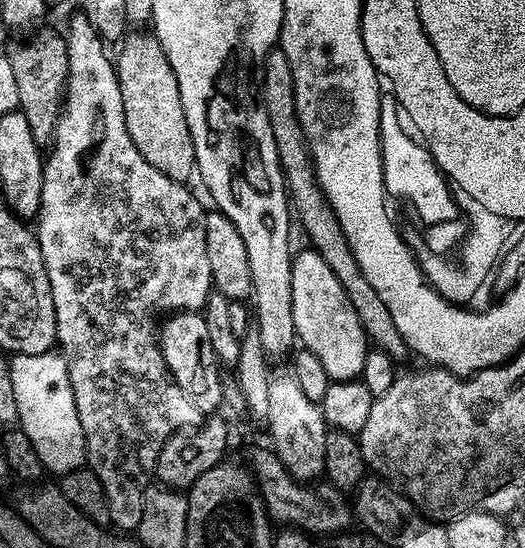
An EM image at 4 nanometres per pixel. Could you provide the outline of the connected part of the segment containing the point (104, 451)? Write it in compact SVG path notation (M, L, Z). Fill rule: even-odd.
M111 55L107 56L104 60L68 60L68 84L64 88L64 103L60 109L60 117L56 119L56 130L52 138L50 151L52 151L52 153L47 153L44 161L44 185L42 186L42 198L40 199L40 215L37 216L34 221L34 231L36 234L36 240L40 244L40 249L42 250L42 258L44 259L44 265L46 266L46 274L50 278L50 290L52 291L54 310L56 311L56 339L58 341L58 348L63 355L64 361L68 363L70 386L74 390L74 402L78 406L78 418L76 420L82 422L86 464L98 478L98 482L102 482L104 494L109 503L107 515L110 517L110 520L112 516L113 522L116 523L118 527L132 528L132 530L136 530L140 527L140 519L144 513L143 507L141 507L140 503L142 497L145 495L146 489L149 487L149 485L147 486L148 475L153 475L156 462L160 458L160 452L164 449L164 443L178 432L195 428L202 420L202 414L198 410L198 406L194 406L194 402L190 402L186 398L186 394L182 394L182 390L174 382L174 378L166 366L164 356L160 353L160 346L158 343L158 319L156 320L156 316L161 315L160 317L163 317L165 314L171 314L174 312L200 312L206 304L208 296L213 293L214 289L212 286L212 275L210 274L210 262L206 258L206 208L203 208L203 206L200 205L199 198L188 189L189 185L187 183L179 180L171 180L170 178L166 178L166 174L162 174L162 170L154 170L154 166L150 166L150 162L146 162L146 158L142 158L138 146L134 146L134 142L126 130L126 118L124 117L124 111L122 110L122 90L120 89L120 83L116 77L116 65Z

